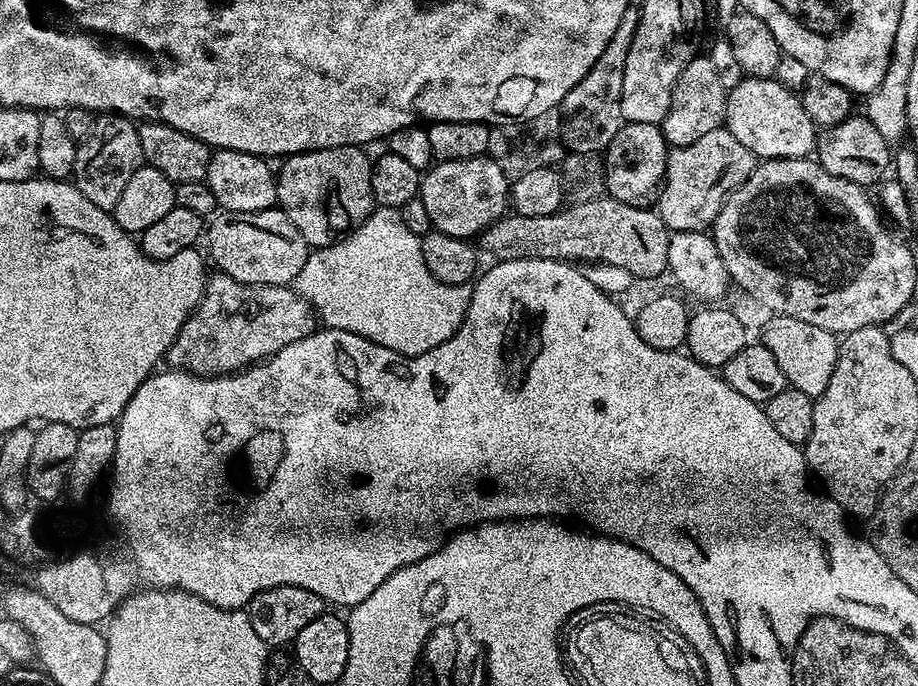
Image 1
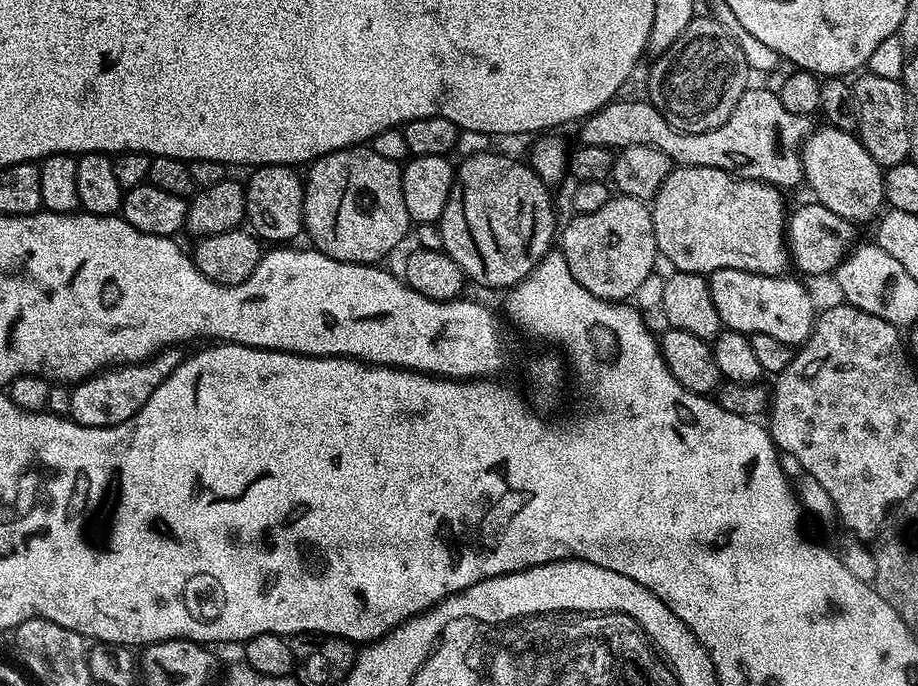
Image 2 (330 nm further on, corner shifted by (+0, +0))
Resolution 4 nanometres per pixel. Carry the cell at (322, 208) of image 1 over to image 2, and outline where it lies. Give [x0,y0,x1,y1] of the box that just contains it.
[303,146,410,265]

